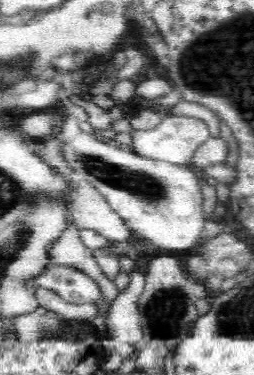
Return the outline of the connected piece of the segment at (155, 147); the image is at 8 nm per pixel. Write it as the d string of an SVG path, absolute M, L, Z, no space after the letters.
M173 114L164 116L158 127L148 131L133 130L131 136L132 141L129 145L132 146L132 151L135 149L138 155L188 167L192 166L194 151L211 137L210 132L208 132L208 125L204 121Z

